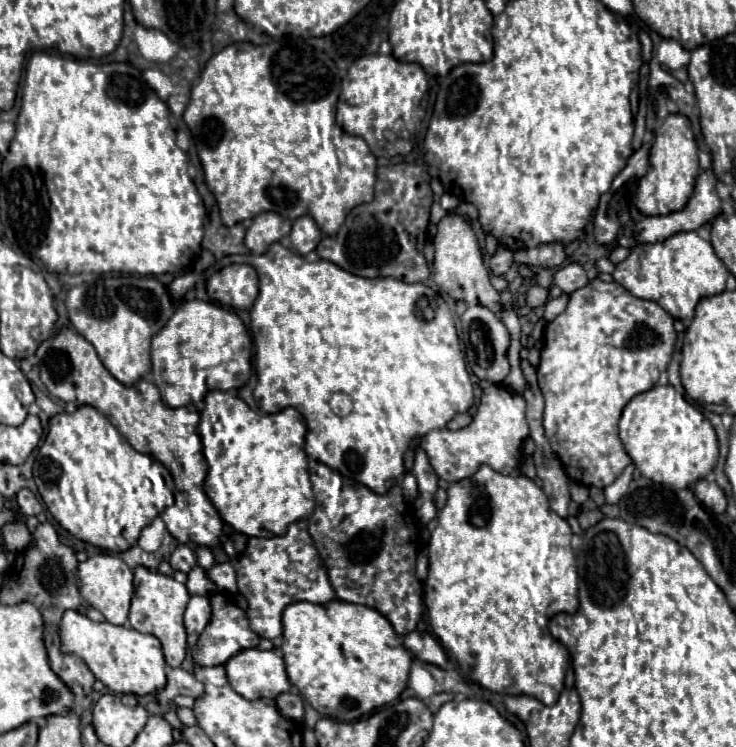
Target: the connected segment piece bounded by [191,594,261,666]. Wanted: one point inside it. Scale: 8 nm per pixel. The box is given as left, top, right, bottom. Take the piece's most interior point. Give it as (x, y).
(228, 633)

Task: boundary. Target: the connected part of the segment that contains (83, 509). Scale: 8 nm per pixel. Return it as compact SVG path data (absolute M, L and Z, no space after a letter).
M79 406L71 414L61 412L51 418L49 434L37 452L33 480L49 512L67 532L111 552L135 546L141 530L173 504L173 492L165 486L161 464L149 454L137 452L91 406Z

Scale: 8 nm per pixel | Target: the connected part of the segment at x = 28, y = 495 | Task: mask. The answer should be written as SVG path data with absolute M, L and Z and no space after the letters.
M23 488L23 490L19 490L19 494L17 494L17 504L19 504L19 512L21 514L25 514L25 516L37 516L41 510L43 510L43 504L37 500L37 496L31 492L31 490L27 490L27 488Z

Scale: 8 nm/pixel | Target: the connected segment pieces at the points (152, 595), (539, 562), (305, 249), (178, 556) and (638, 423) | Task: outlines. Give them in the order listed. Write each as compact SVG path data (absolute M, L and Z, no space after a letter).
M143 566L135 568L133 584L137 588L135 588L131 612L129 612L131 626L137 632L157 636L163 644L167 664L169 666L181 666L181 662L187 656L187 632L185 632L185 626L183 626L183 612L185 612L187 602L191 598L185 584L179 584L171 576L165 576L165 574L159 574L159 572L149 572Z
M483 464L479 470L447 490L447 504L431 524L429 576L425 606L439 642L451 650L461 672L499 694L527 694L555 704L563 690L569 660L564 646L549 636L547 622L559 612L577 610L577 568L569 524L555 516L543 490L523 474L503 476Z
M301 216L293 222L289 238L291 238L293 246L297 248L297 252L301 256L307 256L309 252L313 252L317 248L319 240L321 240L321 232L311 216Z
M179 544L179 546L173 550L173 554L171 554L171 558L169 558L169 564L171 564L173 570L181 570L181 572L187 574L187 572L197 564L197 558L195 558L195 552L193 552L189 546Z
M657 384L637 394L625 406L619 422L619 438L645 478L675 488L687 488L691 482L705 478L719 458L715 428L671 384Z

